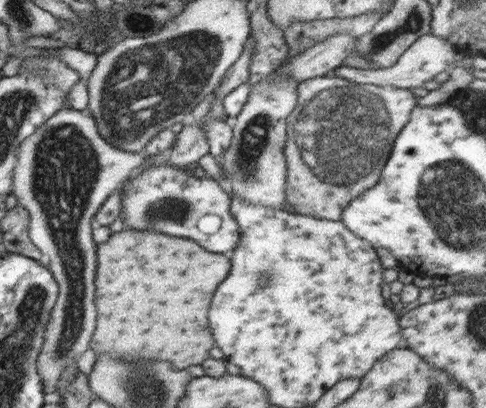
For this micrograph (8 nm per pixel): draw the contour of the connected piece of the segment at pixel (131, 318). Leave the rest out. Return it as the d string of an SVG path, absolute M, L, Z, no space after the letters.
M125 228L113 233L105 242L98 244L97 260L99 260L99 276L95 280L97 292L95 292L95 304L97 304L97 312L99 312L99 324L97 324L97 334L95 334L95 352L97 354L111 354L115 358L123 358L123 360L147 360L147 358L159 358L159 360L169 360L171 364L175 364L175 368L189 368L189 366L197 366L202 364L209 358L209 350L215 346L213 334L207 326L207 312L209 312L209 304L211 298L217 290L217 286L227 278L231 262L227 256L223 254L213 254L207 252L205 248L201 248L199 244L195 244L193 240L187 238L175 238L175 236L167 236L167 234L157 234L157 232L145 232L145 230L131 230Z

